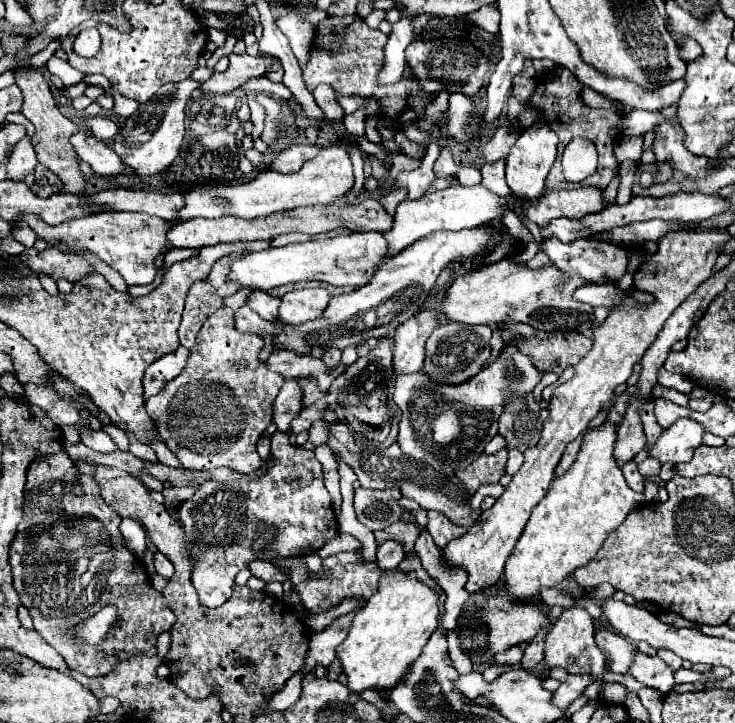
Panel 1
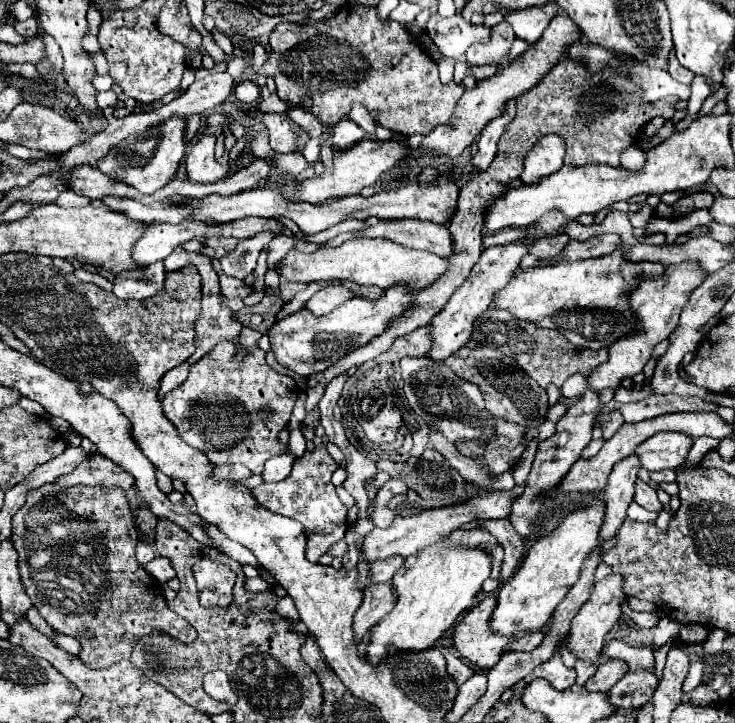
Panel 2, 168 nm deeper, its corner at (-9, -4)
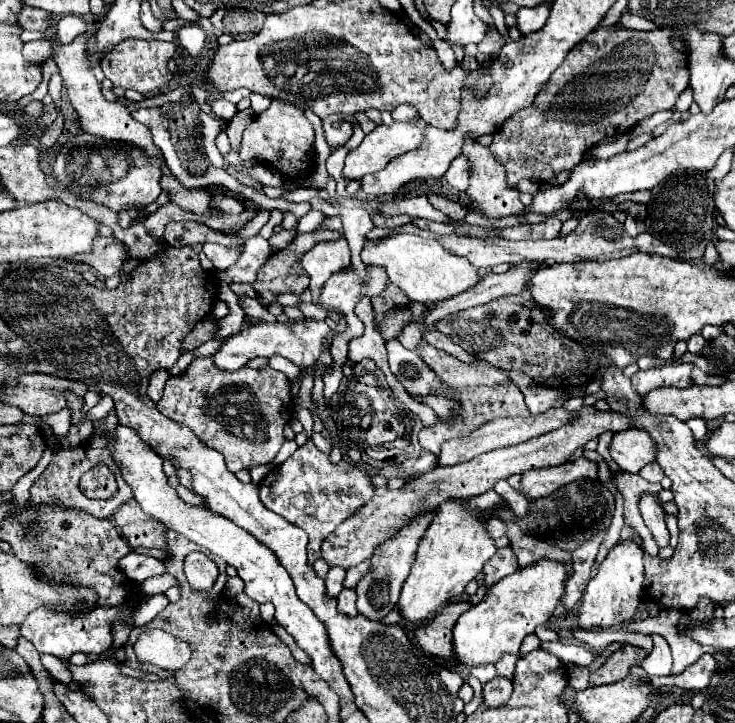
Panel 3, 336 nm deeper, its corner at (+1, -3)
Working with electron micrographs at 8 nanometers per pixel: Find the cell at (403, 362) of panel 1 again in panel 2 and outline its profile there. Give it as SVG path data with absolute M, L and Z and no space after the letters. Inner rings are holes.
M549 211L547 215L543 215L537 223L527 227L527 237L515 243L507 243L507 245L495 245L495 247L487 247L483 249L479 261L475 263L475 267L471 269L469 277L465 279L465 283L453 293L453 297L447 301L447 305L431 319L429 323L429 335L431 335L431 349L427 351L427 359L431 361L445 361L451 353L455 353L457 349L461 349L469 339L471 339L471 331L473 331L473 323L487 311L491 309L491 293L495 293L495 289L501 289L503 285L507 285L507 281L511 279L511 273L519 267L521 259L529 253L529 249L541 239L541 237L557 237L563 233L563 229L567 227L569 219L559 213L559 211Z

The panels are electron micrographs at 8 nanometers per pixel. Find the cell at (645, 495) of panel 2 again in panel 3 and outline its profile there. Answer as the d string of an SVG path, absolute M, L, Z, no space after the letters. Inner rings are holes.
M645 492L641 496L641 502L639 502L639 508L641 508L641 516L645 520L645 526L651 530L655 542L659 544L659 548L667 546L669 544L669 530L667 530L667 524L665 524L665 510L661 508L661 504L657 502L657 498L649 492Z

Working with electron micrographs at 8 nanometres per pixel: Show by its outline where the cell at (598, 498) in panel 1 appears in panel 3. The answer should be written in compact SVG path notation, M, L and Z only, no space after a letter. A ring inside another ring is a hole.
M541 560L541 564L533 564L527 568L517 570L511 576L501 578L495 586L491 586L483 600L475 606L471 606L467 612L461 614L461 618L453 626L453 652L455 660L459 664L467 666L481 666L481 664L495 664L503 654L519 654L519 646L527 634L531 634L539 624L547 624L551 614L555 612L555 606L559 604L563 590L565 590L565 566L555 564L553 560Z

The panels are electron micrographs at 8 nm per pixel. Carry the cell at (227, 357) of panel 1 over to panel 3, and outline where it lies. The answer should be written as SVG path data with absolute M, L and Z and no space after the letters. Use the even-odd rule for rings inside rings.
M199 358L189 364L189 368L173 376L165 382L163 398L157 402L157 410L185 426L189 426L205 444L217 452L223 454L225 464L231 472L239 470L249 470L253 466L269 464L277 456L281 444L285 442L283 428L285 424L293 418L293 400L291 400L291 382L283 372L277 372L273 368L263 368L263 370L251 370L251 368L241 368L237 372L221 372L219 368L213 366L213 358Z

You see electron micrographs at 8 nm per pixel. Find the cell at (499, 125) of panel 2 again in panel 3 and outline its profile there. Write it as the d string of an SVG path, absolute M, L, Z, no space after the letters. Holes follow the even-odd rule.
M457 156L453 162L451 162L451 166L449 166L449 170L445 172L445 176L443 176L445 180L447 180L447 184L455 190L455 192L465 192L467 190L467 186L469 186L469 162L465 162L465 158L463 156Z

